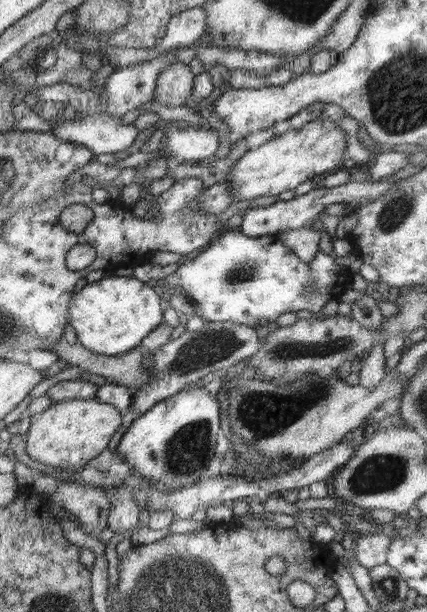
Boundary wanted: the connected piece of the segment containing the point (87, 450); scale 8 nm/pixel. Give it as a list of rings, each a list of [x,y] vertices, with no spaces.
[[[75,399],[71,401],[61,401],[31,418],[30,428],[25,433],[27,455],[43,468],[46,465],[51,467],[63,467],[65,469],[82,470],[88,463],[97,457],[102,451],[108,449],[111,437],[121,426],[123,412],[113,405],[101,403],[95,399]]]

